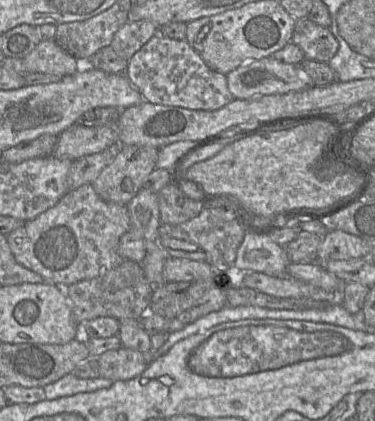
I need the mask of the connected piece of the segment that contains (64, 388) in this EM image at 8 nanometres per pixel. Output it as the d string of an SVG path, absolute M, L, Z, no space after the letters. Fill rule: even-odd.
M68 373L59 380L43 387L45 400L54 400L61 397L68 397L77 393L92 392L102 388L108 388L114 381L98 378L78 378L73 373Z

